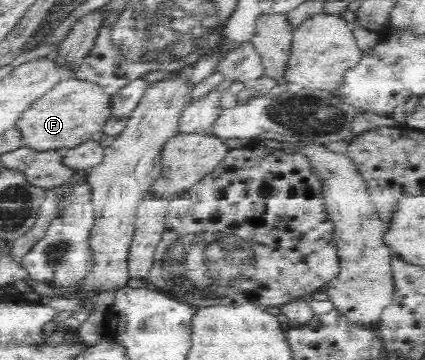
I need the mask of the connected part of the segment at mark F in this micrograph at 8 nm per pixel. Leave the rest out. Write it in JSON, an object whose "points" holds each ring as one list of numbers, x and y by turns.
{"points":[[73,77,66,78,57,82,47,94,32,102,28,109,20,114,16,128,26,142,26,147,36,152,52,148,74,148,80,142,90,140,94,132,103,131,110,109,110,99,102,88]]}

